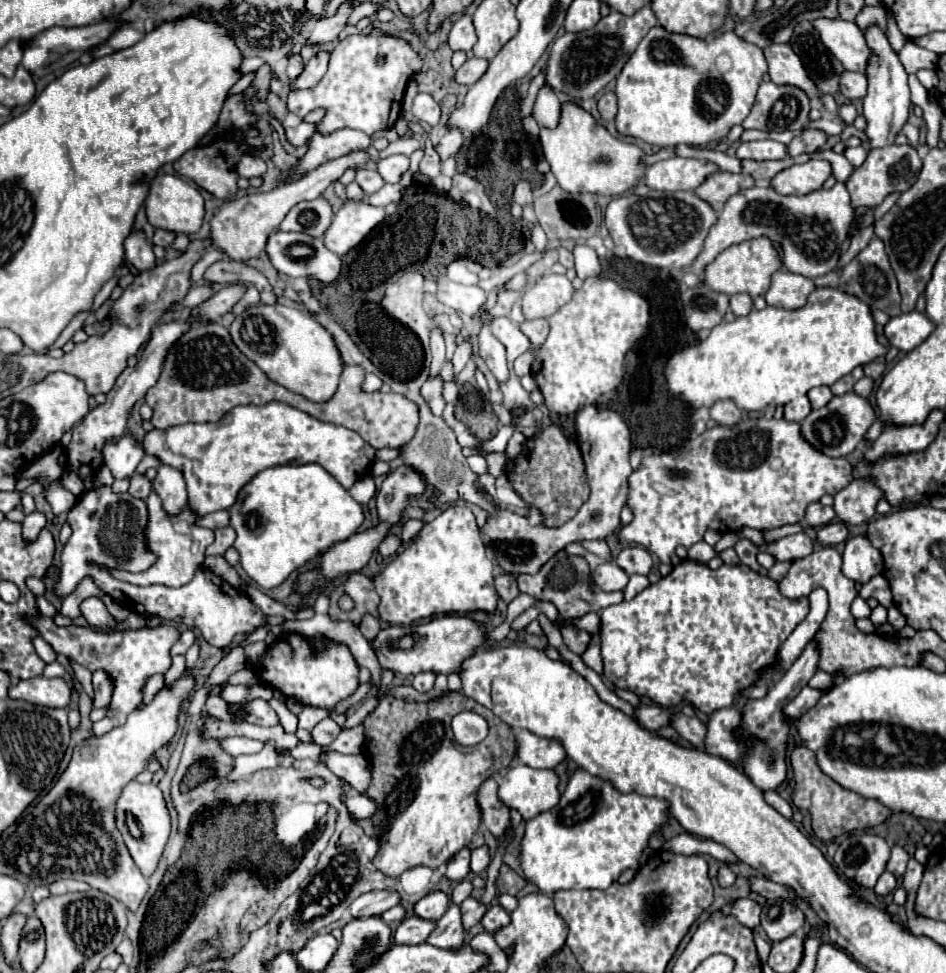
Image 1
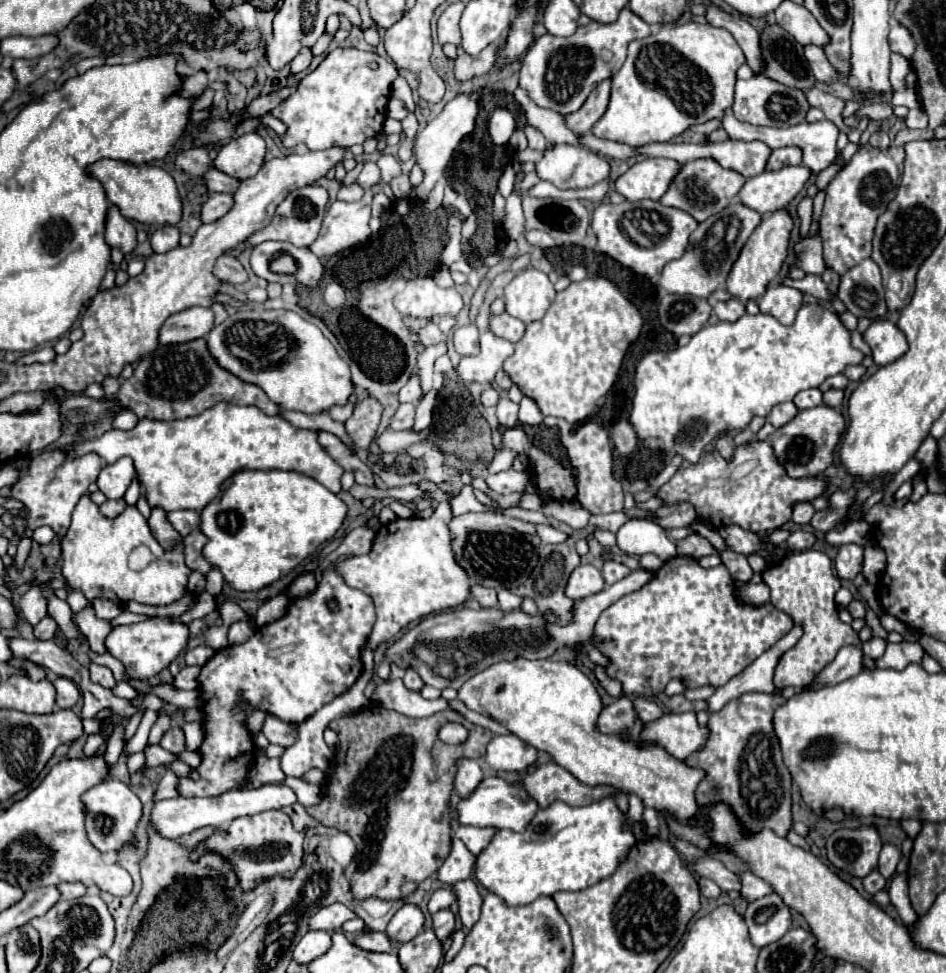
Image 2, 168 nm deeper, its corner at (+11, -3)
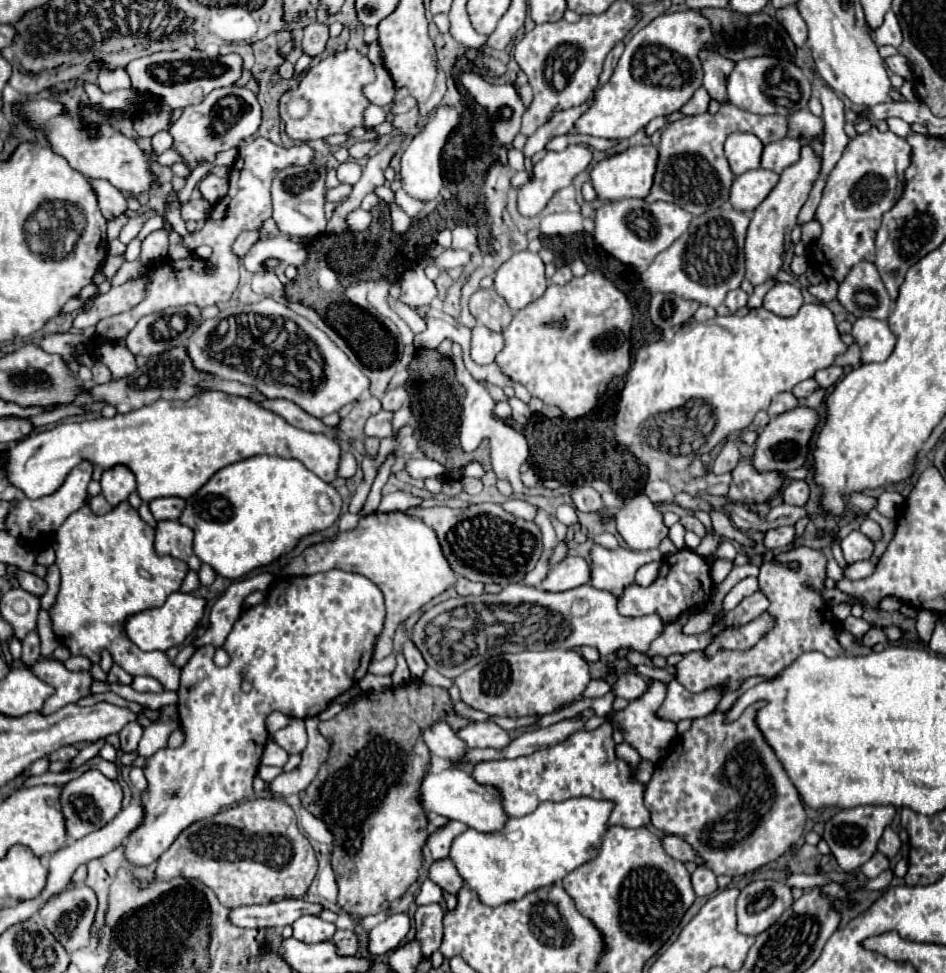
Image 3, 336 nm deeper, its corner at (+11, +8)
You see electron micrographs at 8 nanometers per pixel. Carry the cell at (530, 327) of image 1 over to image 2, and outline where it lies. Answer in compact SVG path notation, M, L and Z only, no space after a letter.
M502 313L502 315L492 315L490 317L490 329L498 335L498 337L504 337L512 343L518 343L522 337L524 337L524 323L520 319L514 319L512 315L508 313Z

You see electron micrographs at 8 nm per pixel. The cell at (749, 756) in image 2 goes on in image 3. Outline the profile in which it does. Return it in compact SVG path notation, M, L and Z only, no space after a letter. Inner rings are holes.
M764 702L748 706L732 724L724 722L722 712L696 718L692 722L692 728L678 736L666 758L656 764L652 780L646 786L644 804L650 812L652 826L660 832L674 834L686 840L702 858L702 864L708 866L716 876L744 876L754 872L758 866L778 860L802 838L808 820L794 784L790 782L774 750L766 744L762 732L754 722L754 716L762 706ZM728 758L734 758L740 764L738 776L724 778L724 764Z

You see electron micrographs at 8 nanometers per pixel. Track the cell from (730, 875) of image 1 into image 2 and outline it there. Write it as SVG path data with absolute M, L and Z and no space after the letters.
M700 879L698 881L698 885L700 885L700 893L704 895L704 897L708 897L708 899L716 899L718 895L720 895L720 887L716 887L716 883L712 881L712 879Z

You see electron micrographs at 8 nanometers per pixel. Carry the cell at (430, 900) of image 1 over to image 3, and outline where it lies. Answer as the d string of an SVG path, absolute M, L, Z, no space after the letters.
M392 914L378 926L374 926L368 932L368 954L380 956L386 952L392 952L400 946L400 942L406 938L410 930L410 918L408 914Z

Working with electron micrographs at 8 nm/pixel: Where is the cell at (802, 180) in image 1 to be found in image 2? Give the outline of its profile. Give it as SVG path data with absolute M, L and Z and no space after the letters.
M804 165L764 171L744 183L738 199L758 213L774 213L786 207L804 189L810 175L812 171Z

